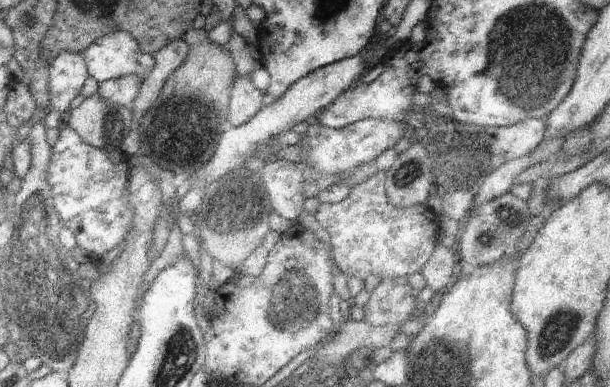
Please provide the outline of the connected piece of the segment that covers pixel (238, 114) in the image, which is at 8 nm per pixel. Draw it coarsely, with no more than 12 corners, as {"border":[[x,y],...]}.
{"border":[[236,77],[227,127],[239,128],[263,108],[264,92]]}

